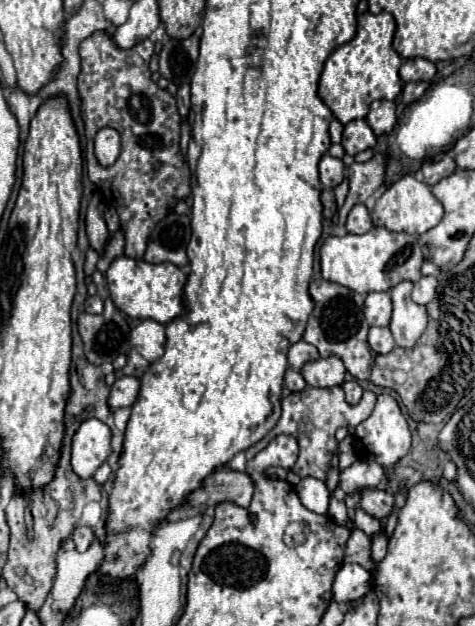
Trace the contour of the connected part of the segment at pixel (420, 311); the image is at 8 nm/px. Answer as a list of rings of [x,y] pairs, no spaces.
[[[401,281],[389,291],[393,299],[393,317],[389,329],[399,347],[413,347],[427,327],[427,309],[425,305],[411,301],[411,289],[411,281]]]

